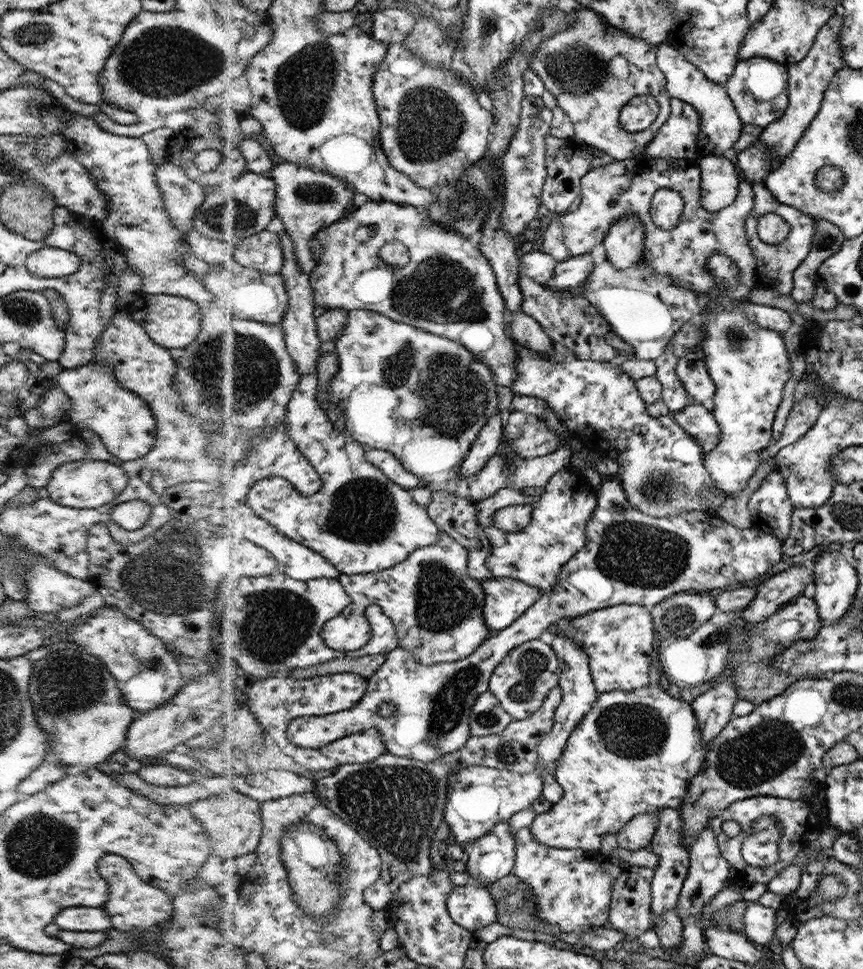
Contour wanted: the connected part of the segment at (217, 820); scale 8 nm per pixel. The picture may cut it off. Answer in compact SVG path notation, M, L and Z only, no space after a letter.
M226 791L192 802L187 808L208 833L212 854L237 858L259 850L265 834L262 802L240 792Z

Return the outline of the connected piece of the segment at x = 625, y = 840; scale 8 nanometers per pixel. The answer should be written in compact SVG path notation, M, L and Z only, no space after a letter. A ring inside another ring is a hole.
M662 809L654 813L640 814L632 822L625 825L625 828L617 834L617 844L624 849L637 850L649 846L654 836L655 826Z

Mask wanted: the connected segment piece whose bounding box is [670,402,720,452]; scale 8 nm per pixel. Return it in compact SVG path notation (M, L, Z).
M702 404L686 405L682 410L670 413L680 427L688 432L705 452L710 452L720 444L720 426L716 422L712 410Z

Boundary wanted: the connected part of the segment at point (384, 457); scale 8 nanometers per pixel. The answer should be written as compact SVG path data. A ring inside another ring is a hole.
M368 449L367 457L370 462L376 463L376 466L379 466L392 480L401 484L406 490L413 491L424 484L423 478L408 470L392 451Z

